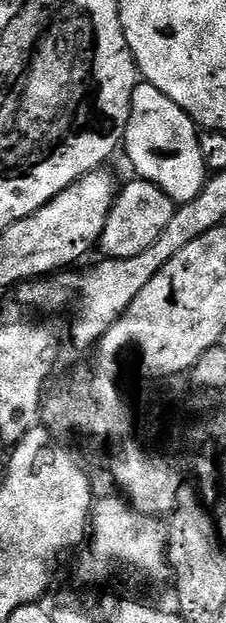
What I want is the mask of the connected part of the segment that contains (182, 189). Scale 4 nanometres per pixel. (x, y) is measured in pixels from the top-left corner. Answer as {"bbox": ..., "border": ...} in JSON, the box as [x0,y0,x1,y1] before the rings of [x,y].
{"bbox":[122,83,209,203],"border":[[[140,83],[136,85],[131,100],[131,110],[129,111],[129,123],[123,136],[122,148],[127,149],[127,157],[131,160],[131,165],[136,169],[138,176],[144,181],[152,181],[165,195],[169,195],[176,203],[192,201],[197,199],[201,187],[206,183],[209,176],[207,164],[203,162],[201,155],[201,143],[199,142],[200,130],[196,123],[186,111],[177,107],[169,95],[157,91],[157,87]]]}

